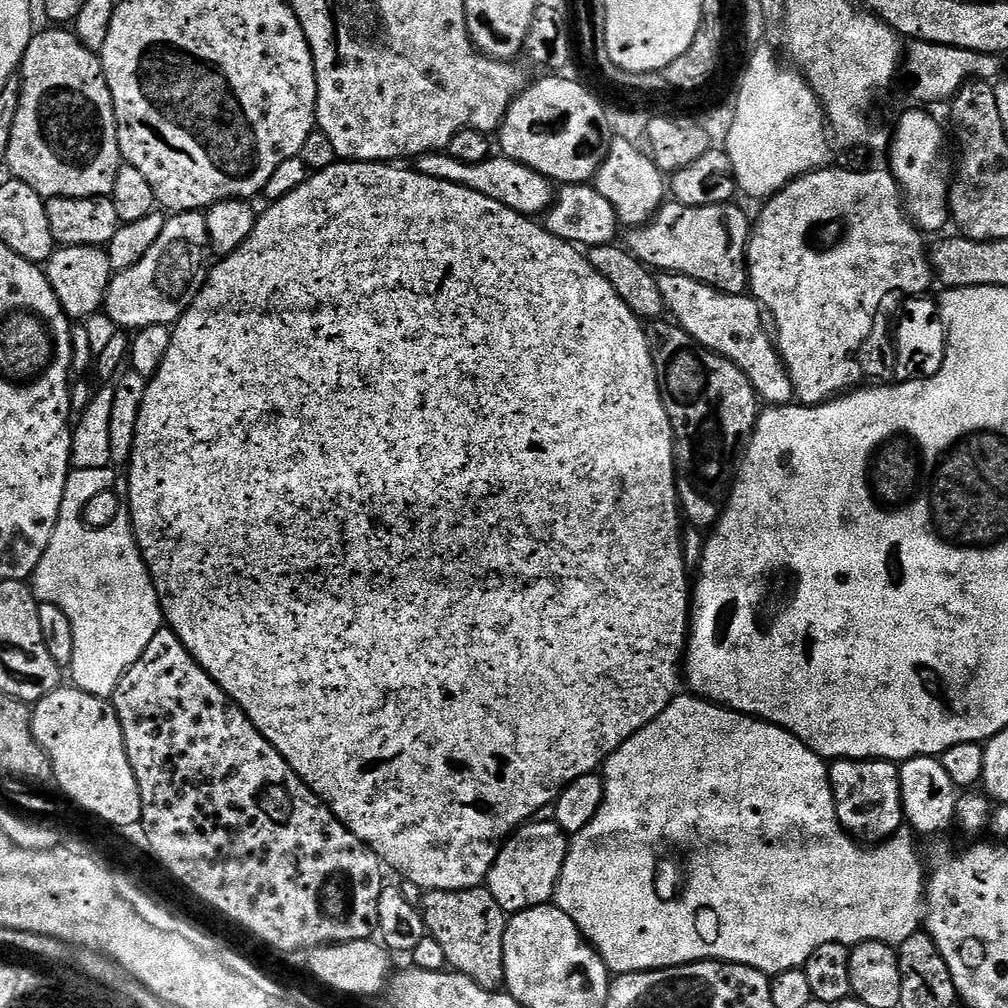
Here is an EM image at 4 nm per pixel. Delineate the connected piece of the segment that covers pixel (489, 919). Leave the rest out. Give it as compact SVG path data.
M487 887L457 892L438 890L423 893L424 927L442 946L448 968L461 972L478 986L495 992L504 988L504 926L506 914Z

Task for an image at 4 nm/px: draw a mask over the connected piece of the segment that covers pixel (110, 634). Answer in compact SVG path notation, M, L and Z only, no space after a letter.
M112 466L104 469L72 468L69 471L66 490L62 490L62 510L58 514L54 534L50 534L50 546L46 546L42 562L38 562L30 577L30 587L37 601L40 604L58 606L58 610L62 610L66 618L70 618L70 630L74 630L71 683L86 694L105 698L115 697L116 688L130 666L143 658L146 646L150 646L150 638L154 638L154 634L158 634L165 623L152 575L142 558L140 547L136 545L136 534L131 523L118 519L105 528L89 528L84 523L84 511L90 498L109 491L116 480L116 473L117 469Z

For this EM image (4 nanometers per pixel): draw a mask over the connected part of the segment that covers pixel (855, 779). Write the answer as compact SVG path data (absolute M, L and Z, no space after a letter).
M834 760L828 769L838 822L853 840L876 846L901 831L905 823L900 770L891 760Z

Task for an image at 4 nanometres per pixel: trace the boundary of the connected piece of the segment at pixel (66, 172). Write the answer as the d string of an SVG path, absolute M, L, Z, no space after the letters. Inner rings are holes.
M60 26L49 27L49 32L37 31L30 46L24 50L22 65L21 100L10 133L6 167L15 179L26 182L39 196L51 198L111 197L114 178L122 163L118 146L118 130L110 86L97 53L82 46L75 31Z

